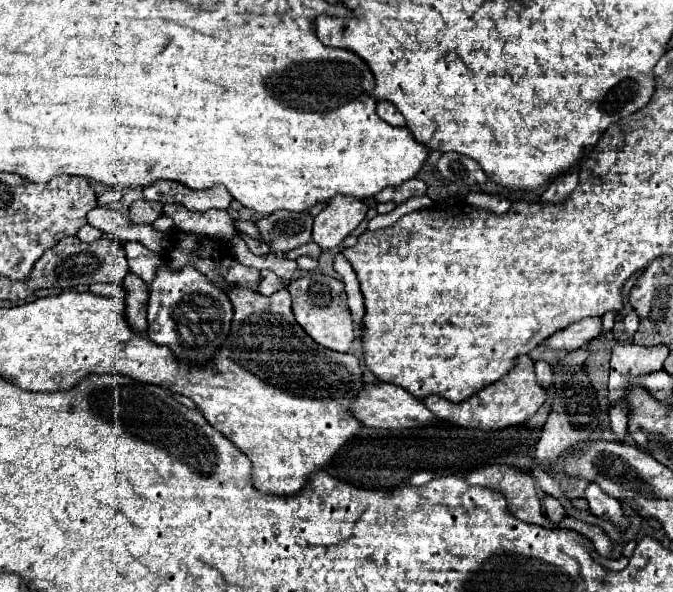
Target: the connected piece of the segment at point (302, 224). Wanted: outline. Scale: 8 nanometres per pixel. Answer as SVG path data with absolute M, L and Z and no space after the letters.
M278 210L276 214L268 214L256 222L262 240L272 248L272 252L282 254L286 250L298 248L310 242L312 232L312 216L310 214L292 214Z

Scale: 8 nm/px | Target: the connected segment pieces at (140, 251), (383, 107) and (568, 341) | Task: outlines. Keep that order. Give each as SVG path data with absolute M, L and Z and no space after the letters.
M124 242L126 258L130 264L130 272L144 278L146 284L150 284L156 276L156 266L160 266L160 254L154 254L152 250L144 248L140 242Z
M378 100L378 116L390 126L404 126L404 116L396 110L396 106L388 100Z
M584 318L584 322L576 322L564 330L554 332L544 346L554 348L554 350L574 350L590 340L594 340L600 334L600 318Z

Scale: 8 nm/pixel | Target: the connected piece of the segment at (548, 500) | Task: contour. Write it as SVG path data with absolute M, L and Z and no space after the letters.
M544 496L542 498L542 504L544 504L544 508L546 508L546 516L552 520L552 522L560 522L562 518L564 518L564 508L562 508L562 504L554 498L554 496Z

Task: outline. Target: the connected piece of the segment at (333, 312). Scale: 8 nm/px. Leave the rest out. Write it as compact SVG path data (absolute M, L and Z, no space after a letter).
M312 274L312 276L292 280L288 286L288 292L292 296L292 310L294 310L296 322L310 334L314 342L336 352L350 350L354 342L354 322L350 316L350 308L346 304L346 292L344 292L342 280L322 276L322 274Z

